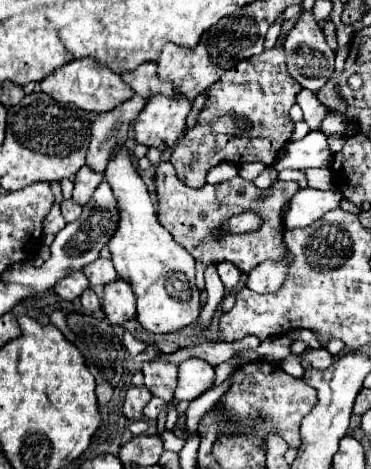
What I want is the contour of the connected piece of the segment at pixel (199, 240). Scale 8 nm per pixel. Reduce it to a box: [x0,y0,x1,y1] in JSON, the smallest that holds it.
[157,161,299,289]

